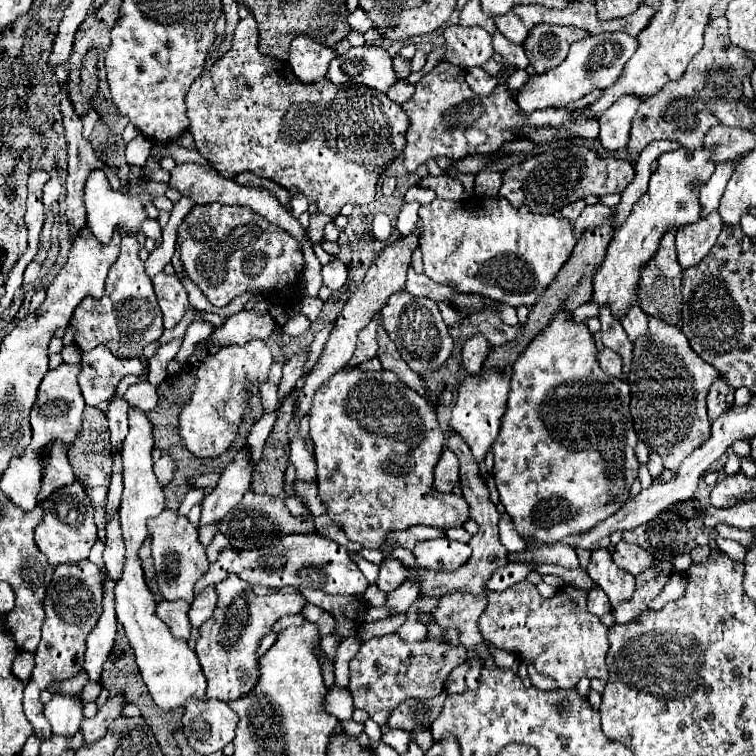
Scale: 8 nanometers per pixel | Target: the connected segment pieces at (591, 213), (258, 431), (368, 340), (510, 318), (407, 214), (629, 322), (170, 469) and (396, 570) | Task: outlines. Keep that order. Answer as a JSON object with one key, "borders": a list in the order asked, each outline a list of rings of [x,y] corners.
{"borders":[[[[597,203],[597,205],[587,205],[587,207],[581,211],[581,215],[575,219],[573,227],[575,227],[577,233],[583,233],[583,231],[589,229],[589,227],[601,225],[601,221],[603,221],[605,217],[609,217],[609,215],[611,215],[611,209],[609,209],[609,207],[603,207],[601,203]]],[[[265,411],[265,413],[263,413],[263,417],[253,425],[253,431],[251,431],[251,435],[249,435],[247,443],[251,445],[251,451],[253,451],[255,459],[259,459],[259,457],[261,457],[263,443],[265,443],[265,439],[269,437],[269,431],[273,429],[275,419],[277,419],[277,417],[275,417],[275,411]]],[[[373,319],[365,329],[359,331],[359,339],[357,339],[357,349],[349,361],[349,367],[357,367],[363,361],[371,361],[377,355],[377,325],[379,321]]],[[[499,305],[497,307],[497,315],[501,315],[501,319],[503,319],[503,323],[507,323],[507,325],[517,325],[519,321],[517,321],[517,311],[515,311],[515,307],[509,307],[509,305]]],[[[405,203],[401,207],[401,213],[399,213],[399,221],[397,221],[397,229],[401,235],[411,235],[417,227],[417,209],[419,209],[419,203]]],[[[639,305],[631,307],[631,309],[627,311],[627,315],[625,315],[625,319],[621,319],[623,329],[625,329],[625,333],[627,333],[627,337],[629,337],[631,341],[637,339],[637,337],[641,337],[641,335],[645,335],[647,325],[649,325],[647,321],[649,321],[649,319],[647,319],[647,315],[641,311]]],[[[155,449],[153,451],[153,461],[155,461],[155,475],[157,475],[157,481],[161,483],[161,487],[167,487],[175,475],[175,469],[177,469],[177,463],[175,459],[161,451],[161,449]]],[[[387,559],[380,567],[379,575],[377,578],[377,587],[381,591],[393,591],[395,587],[399,587],[405,581],[405,571],[399,559]]]]}

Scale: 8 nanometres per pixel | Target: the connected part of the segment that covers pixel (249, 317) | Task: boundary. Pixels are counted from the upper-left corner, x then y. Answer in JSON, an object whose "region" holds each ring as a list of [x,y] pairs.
{"region":[[[243,309],[237,315],[229,317],[199,345],[245,345],[251,339],[267,339],[273,329],[275,329],[275,321],[269,313],[255,315]]]}

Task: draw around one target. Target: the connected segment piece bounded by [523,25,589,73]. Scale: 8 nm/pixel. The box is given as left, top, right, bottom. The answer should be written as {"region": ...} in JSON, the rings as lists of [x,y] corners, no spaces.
{"region":[[[537,25],[527,37],[525,53],[535,73],[543,73],[547,69],[557,67],[571,47],[571,43],[585,39],[589,33],[577,27],[561,27],[561,25]]]}

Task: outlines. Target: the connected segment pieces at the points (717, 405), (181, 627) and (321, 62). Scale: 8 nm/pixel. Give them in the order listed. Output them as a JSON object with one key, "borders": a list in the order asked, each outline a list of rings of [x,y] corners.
{"borders":[[[[717,379],[717,383],[713,383],[713,387],[707,393],[707,411],[709,411],[709,419],[717,419],[717,415],[721,415],[721,411],[727,411],[729,407],[733,407],[733,387],[729,387],[723,379]]],[[[161,601],[157,603],[157,617],[167,623],[173,637],[189,639],[191,637],[191,623],[187,617],[189,603],[185,601]]],[[[295,35],[289,47],[289,65],[303,83],[317,83],[325,77],[325,71],[337,53],[331,47],[319,45],[307,35]]]]}

